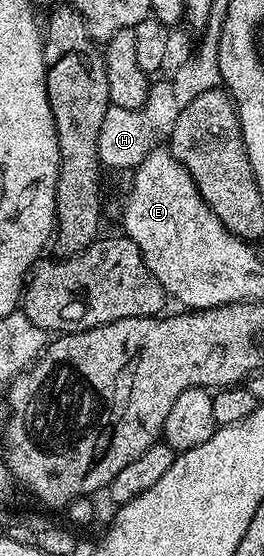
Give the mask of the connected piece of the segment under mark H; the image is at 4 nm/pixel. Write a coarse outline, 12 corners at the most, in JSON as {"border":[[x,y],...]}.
{"border":[[170,81],[142,109],[108,105],[100,164],[133,170],[166,141],[181,110]]}

